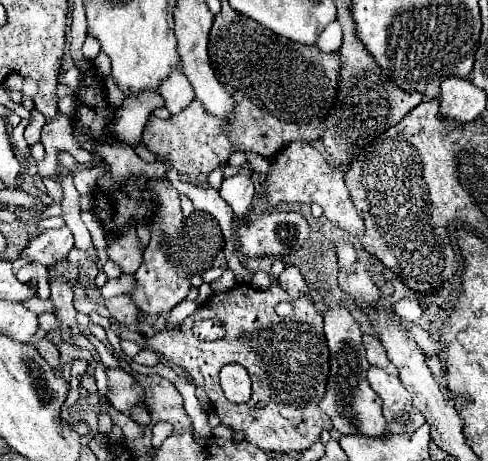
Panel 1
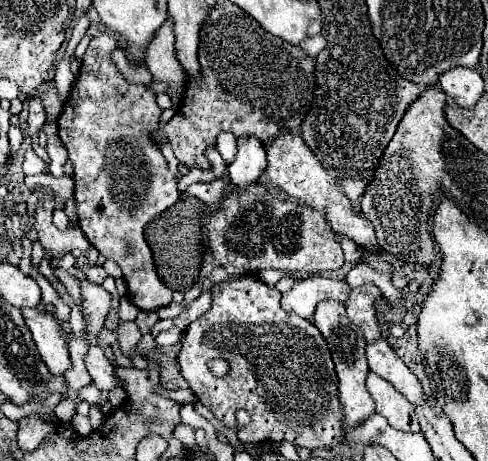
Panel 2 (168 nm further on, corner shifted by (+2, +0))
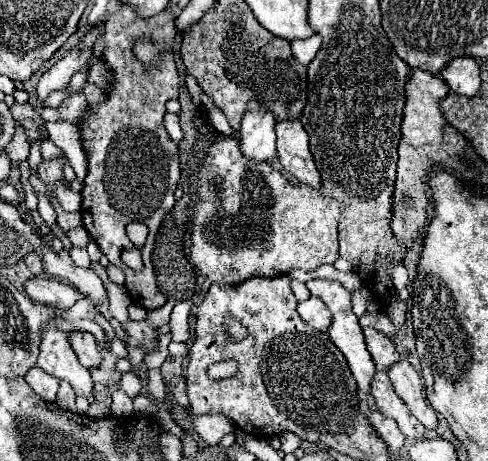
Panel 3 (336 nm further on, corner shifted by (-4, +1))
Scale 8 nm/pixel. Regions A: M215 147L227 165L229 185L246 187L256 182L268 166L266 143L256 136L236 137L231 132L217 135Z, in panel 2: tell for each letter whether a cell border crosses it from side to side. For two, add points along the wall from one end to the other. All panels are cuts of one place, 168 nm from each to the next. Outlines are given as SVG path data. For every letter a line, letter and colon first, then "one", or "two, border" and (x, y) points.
A: two, border (236, 137), (236, 151), (229, 163)

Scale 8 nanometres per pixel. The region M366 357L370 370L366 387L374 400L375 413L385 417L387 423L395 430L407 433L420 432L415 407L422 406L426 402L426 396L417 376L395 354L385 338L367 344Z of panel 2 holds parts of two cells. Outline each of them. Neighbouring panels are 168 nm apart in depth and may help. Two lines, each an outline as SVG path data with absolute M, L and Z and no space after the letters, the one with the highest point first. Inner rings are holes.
M385 338L367 344L366 357L369 370L390 382L413 407L420 407L426 402L417 376L395 354Z
M370 371L366 387L374 400L375 413L385 417L392 428L407 433L420 432L415 407L390 382Z

